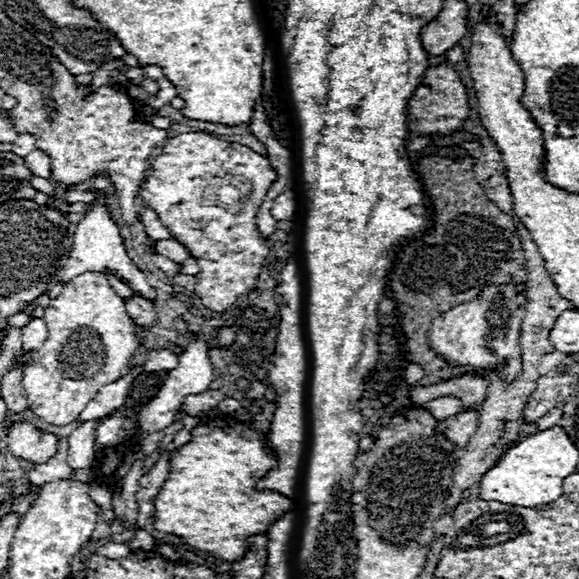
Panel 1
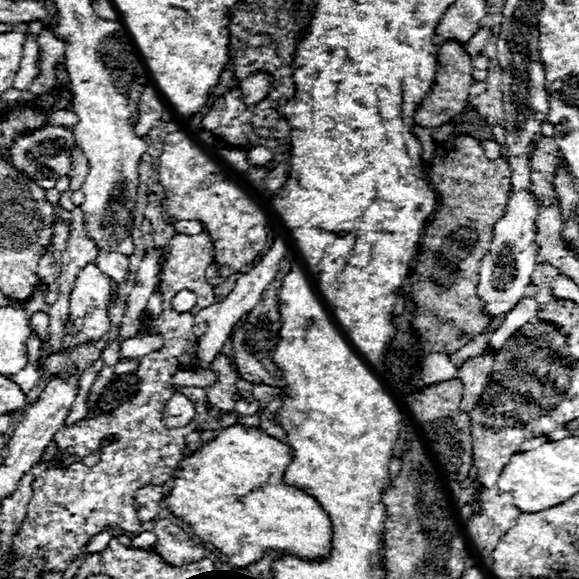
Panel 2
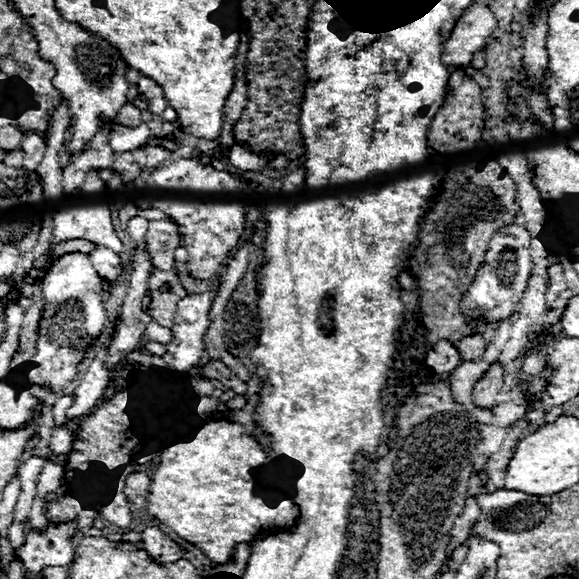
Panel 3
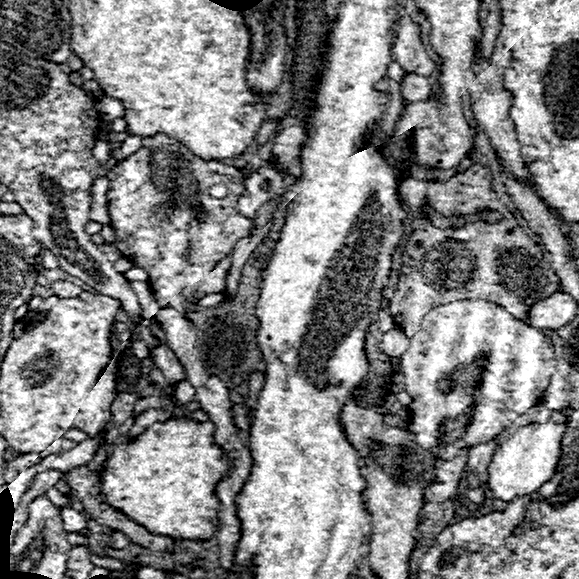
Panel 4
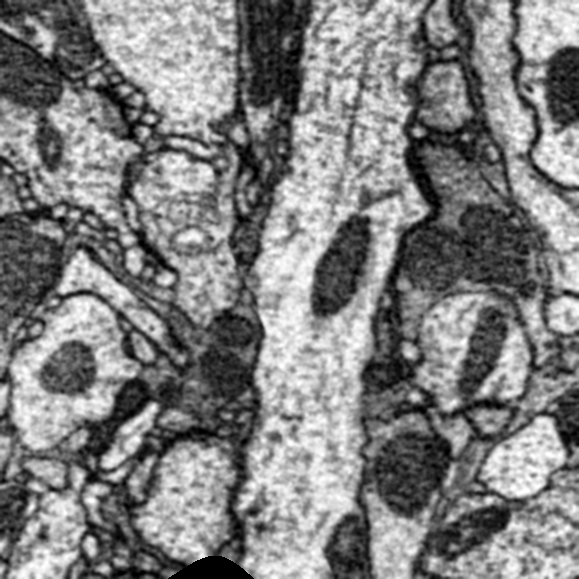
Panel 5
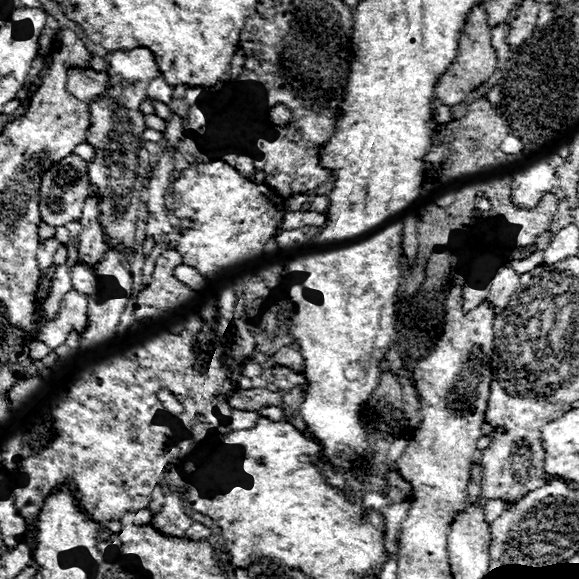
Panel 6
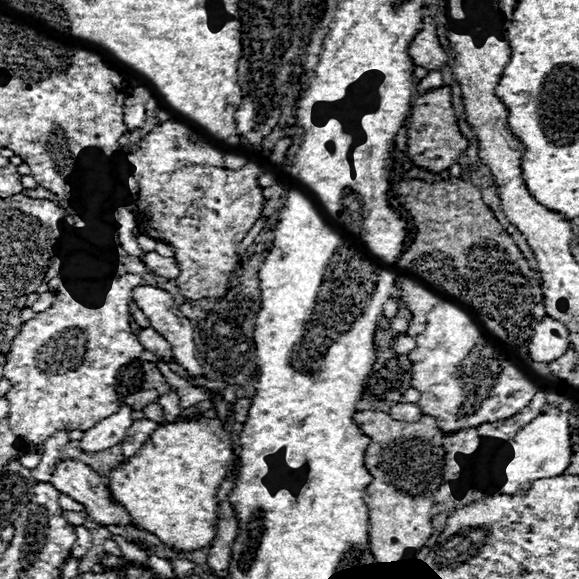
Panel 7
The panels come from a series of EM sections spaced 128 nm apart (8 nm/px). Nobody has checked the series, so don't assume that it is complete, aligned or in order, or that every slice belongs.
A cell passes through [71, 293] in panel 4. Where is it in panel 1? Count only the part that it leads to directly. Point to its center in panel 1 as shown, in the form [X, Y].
[98, 247]

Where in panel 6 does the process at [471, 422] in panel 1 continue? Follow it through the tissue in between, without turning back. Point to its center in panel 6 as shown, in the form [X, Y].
[504, 285]

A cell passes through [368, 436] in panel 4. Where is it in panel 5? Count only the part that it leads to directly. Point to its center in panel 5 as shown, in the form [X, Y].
[402, 487]

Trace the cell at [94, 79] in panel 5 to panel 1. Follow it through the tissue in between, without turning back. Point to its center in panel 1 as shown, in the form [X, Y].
[103, 77]

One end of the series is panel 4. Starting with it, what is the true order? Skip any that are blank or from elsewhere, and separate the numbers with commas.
4, 7, 5, 1, 3, 2, 6

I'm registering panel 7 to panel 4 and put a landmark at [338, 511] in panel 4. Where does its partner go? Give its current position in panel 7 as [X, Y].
[336, 510]

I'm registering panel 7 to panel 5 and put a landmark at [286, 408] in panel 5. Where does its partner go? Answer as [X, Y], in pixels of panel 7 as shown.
[296, 411]

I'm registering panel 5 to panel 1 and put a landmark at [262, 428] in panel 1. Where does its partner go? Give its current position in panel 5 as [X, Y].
[245, 442]

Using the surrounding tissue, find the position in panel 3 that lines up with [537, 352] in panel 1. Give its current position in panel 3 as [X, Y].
[541, 336]

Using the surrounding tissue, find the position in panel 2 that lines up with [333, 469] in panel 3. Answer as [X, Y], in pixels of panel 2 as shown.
[345, 471]

